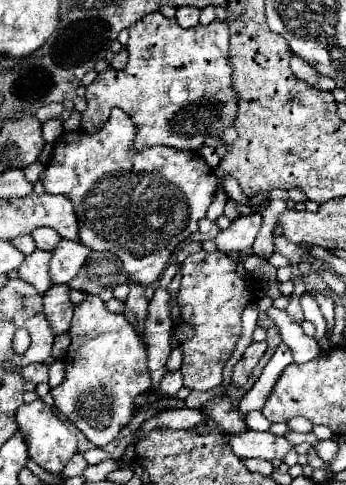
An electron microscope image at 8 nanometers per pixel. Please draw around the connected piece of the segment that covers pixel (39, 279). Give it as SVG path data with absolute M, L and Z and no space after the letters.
M36 249L32 255L26 255L24 263L18 267L20 279L26 283L32 283L38 293L46 293L48 287L52 285L52 277L48 275L48 263L52 259L50 251L40 251Z

